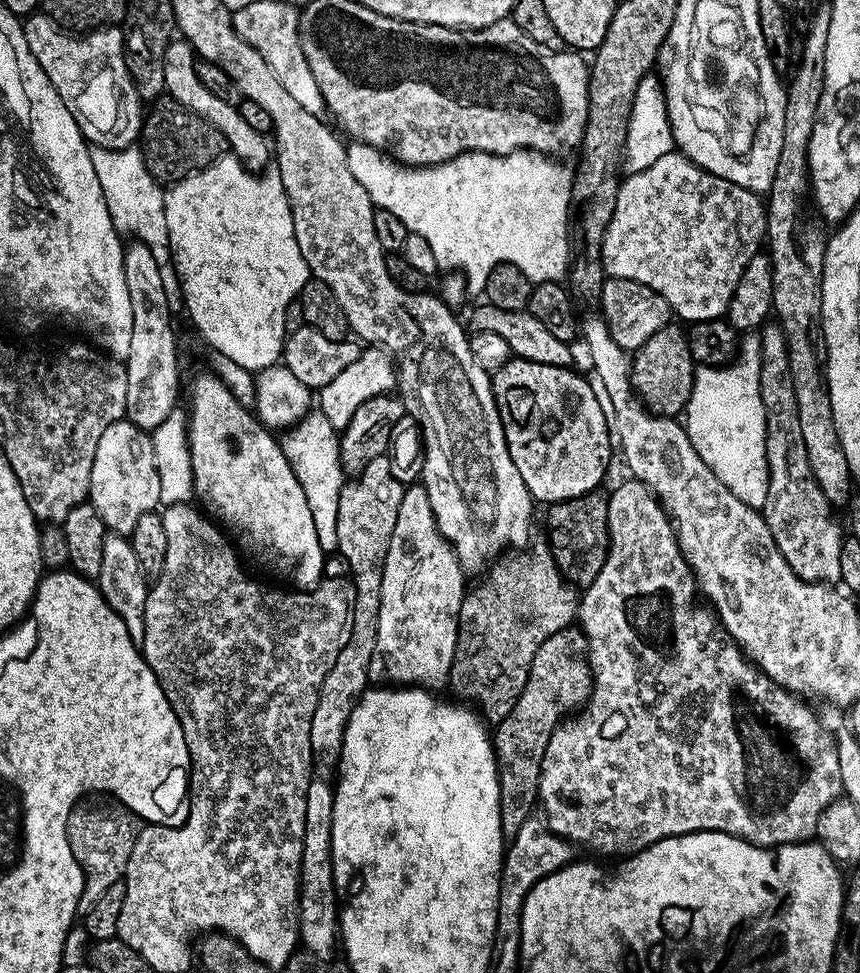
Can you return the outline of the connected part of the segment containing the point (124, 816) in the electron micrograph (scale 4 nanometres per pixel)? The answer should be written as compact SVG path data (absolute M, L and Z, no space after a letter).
M115 802L108 803L105 808L97 810L96 816L78 817L79 815L77 815L75 818L69 819L66 824L66 842L72 847L72 859L80 863L84 881L84 889L78 898L76 907L77 913L81 917L90 914L90 910L94 910L94 902L98 902L98 898L102 898L102 894L106 894L107 888L114 886L114 882L122 879L126 866L130 862L130 850L134 850L134 842L142 827L135 812Z

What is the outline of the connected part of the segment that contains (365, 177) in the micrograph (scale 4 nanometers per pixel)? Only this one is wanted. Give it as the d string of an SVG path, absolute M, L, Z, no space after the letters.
M363 142L349 143L346 151L350 174L362 182L362 190L370 194L373 205L390 210L390 214L402 218L409 232L424 238L440 270L448 274L462 270L469 297L479 297L483 293L486 278L490 278L490 270L499 264L518 266L518 270L522 270L522 274L526 274L533 284L547 280L560 282L569 275L574 172L571 167L568 169L566 165L560 164L564 162L559 159L527 150L510 152L505 156L489 152L464 152L441 164L409 166Z

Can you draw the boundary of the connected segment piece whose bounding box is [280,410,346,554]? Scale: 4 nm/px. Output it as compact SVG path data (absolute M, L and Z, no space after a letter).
M319 410L309 411L307 416L303 416L297 424L283 433L280 440L280 449L286 454L302 490L306 494L306 503L310 505L310 518L314 518L314 531L318 533L318 542L326 554L332 554L337 551L338 542L338 498L340 491L346 483L346 473L340 465L340 438L338 430L326 422L326 418Z

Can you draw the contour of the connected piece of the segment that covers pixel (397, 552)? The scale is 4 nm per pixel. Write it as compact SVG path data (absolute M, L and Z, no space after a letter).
M422 484L409 485L403 494L402 503L398 508L398 519L394 524L394 532L391 534L390 546L387 548L387 556L383 562L382 586L379 594L379 616L378 616L378 637L374 642L374 651L370 658L368 667L368 678L374 684L405 684L408 686L421 686L428 690L440 690L449 683L451 679L452 664L454 658L454 646L457 645L457 624L461 612L461 602L464 601L466 591L465 573L462 572L460 560L456 552L446 542L438 530L437 520L434 518L433 510L430 508L429 495Z

